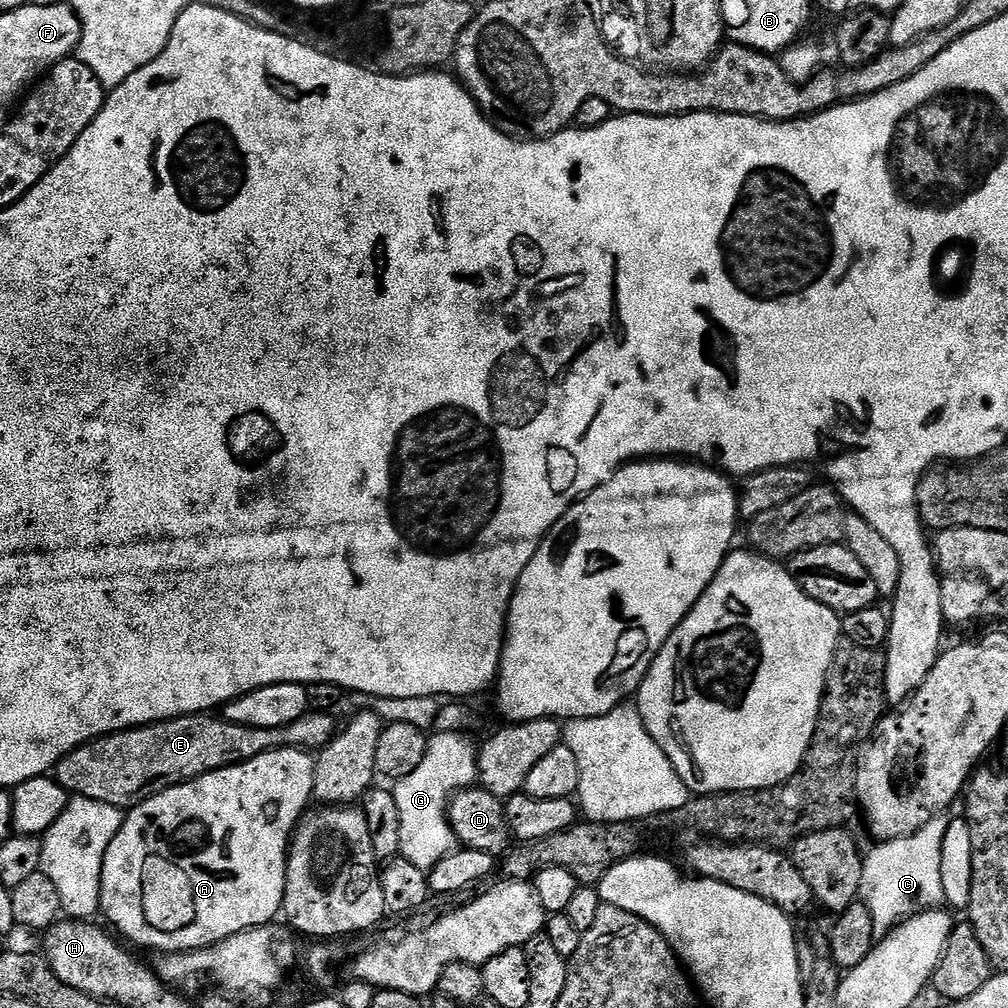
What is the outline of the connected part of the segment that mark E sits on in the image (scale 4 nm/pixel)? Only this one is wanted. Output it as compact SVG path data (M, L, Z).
M315 710L305 712L302 718L281 728L242 726L225 720L220 714L179 716L89 740L57 762L54 778L72 796L131 810L175 784L185 784L199 776L244 764L276 748L319 750L331 742L337 731L334 717Z

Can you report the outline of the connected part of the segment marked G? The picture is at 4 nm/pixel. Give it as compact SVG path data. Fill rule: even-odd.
M433 731L428 736L426 755L422 762L406 778L395 781L394 795L398 802L400 819L400 855L424 873L431 872L442 858L446 858L456 847L456 835L448 821L448 802L455 792L473 787L477 783L476 758L478 744L463 732Z

